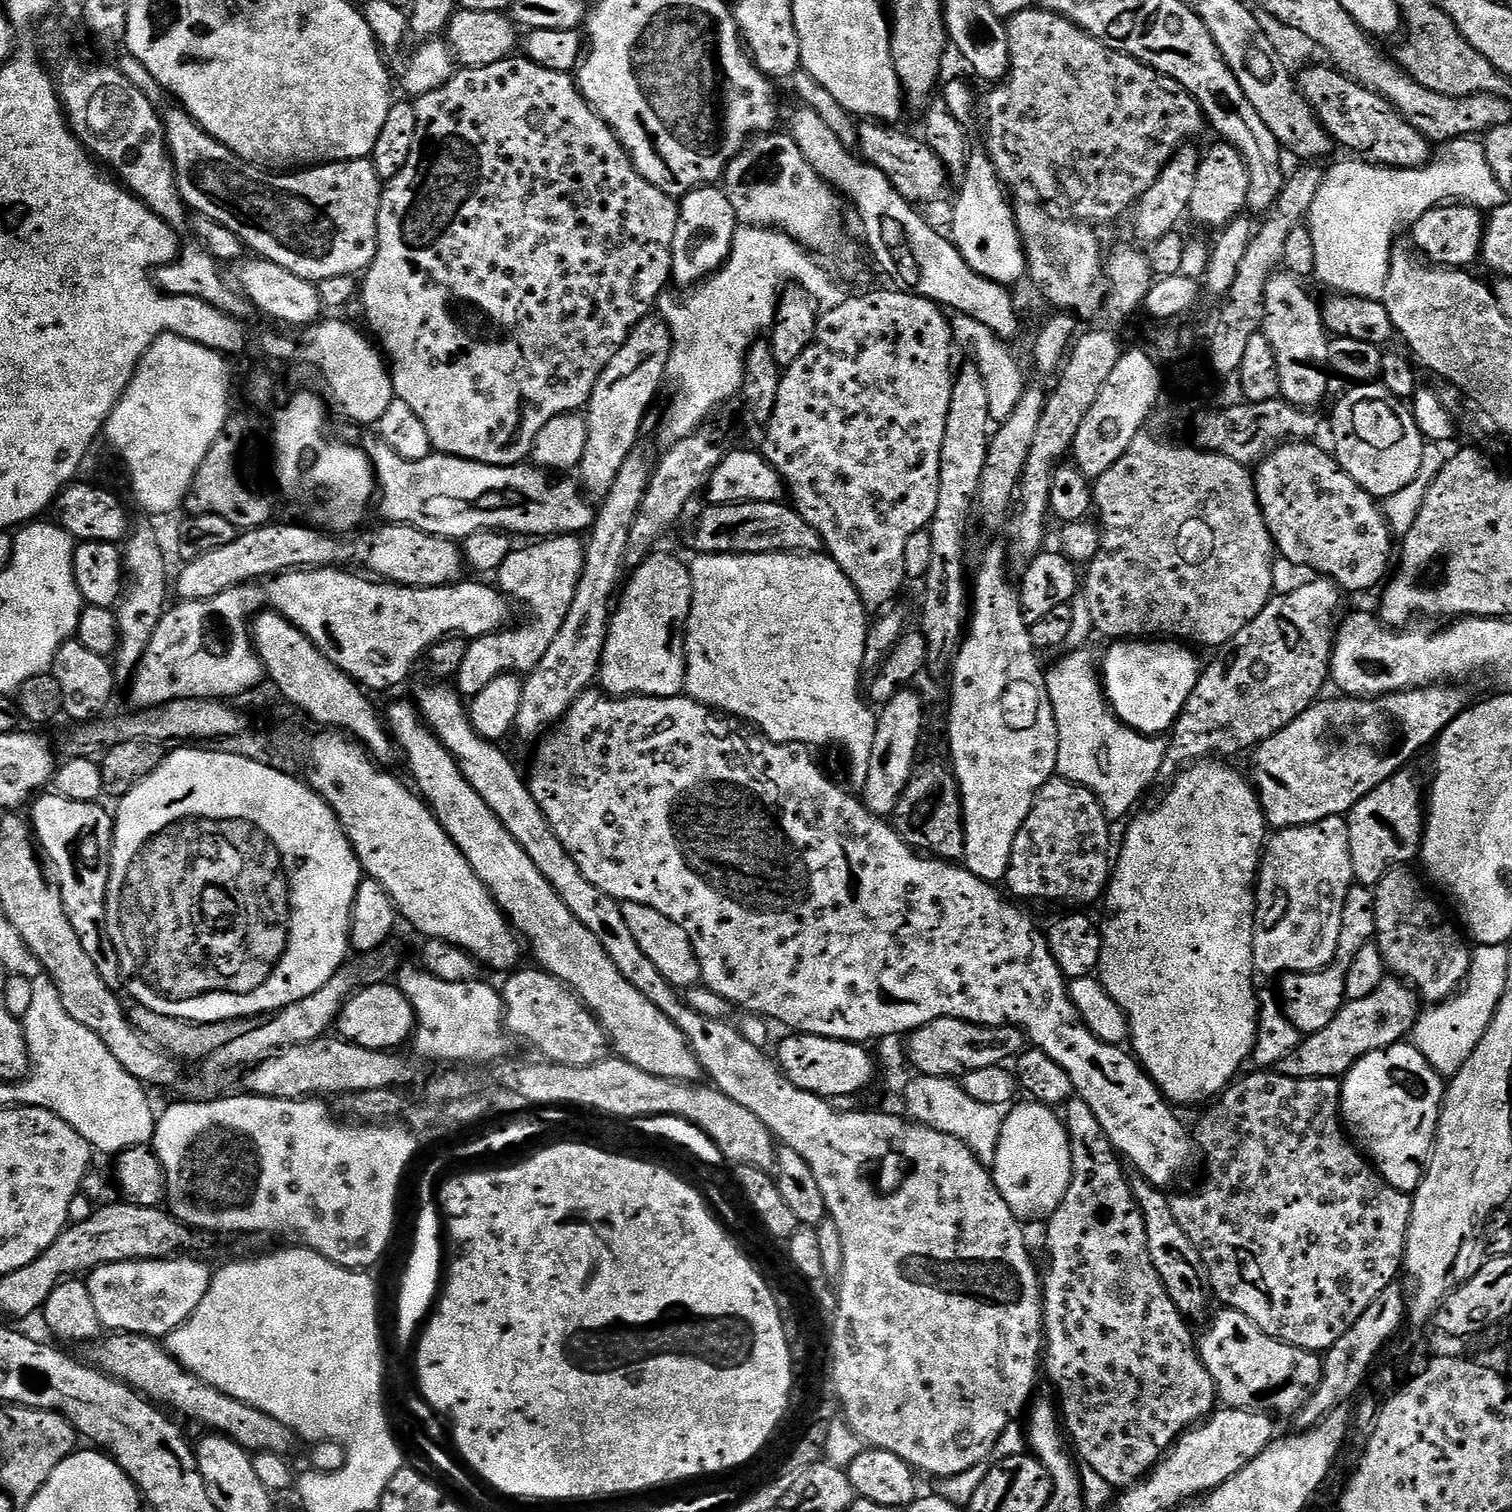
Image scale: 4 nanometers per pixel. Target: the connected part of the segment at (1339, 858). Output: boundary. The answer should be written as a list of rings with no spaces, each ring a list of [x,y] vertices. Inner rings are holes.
[[[1331,816],[1322,822],[1314,822],[1306,826],[1297,828],[1282,828],[1275,833],[1276,837],[1267,841],[1266,847],[1260,857],[1260,867],[1256,877],[1256,919],[1258,927],[1254,930],[1254,958],[1252,959],[1255,971],[1264,976],[1279,977],[1285,973],[1297,972],[1318,972],[1327,967],[1336,959],[1338,950],[1339,934],[1342,932],[1342,914],[1344,913],[1344,903],[1346,894],[1354,887],[1354,877],[1352,874],[1352,859],[1350,858],[1350,830],[1345,817]]]

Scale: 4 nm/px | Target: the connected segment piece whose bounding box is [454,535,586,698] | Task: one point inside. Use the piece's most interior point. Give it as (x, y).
(544, 577)

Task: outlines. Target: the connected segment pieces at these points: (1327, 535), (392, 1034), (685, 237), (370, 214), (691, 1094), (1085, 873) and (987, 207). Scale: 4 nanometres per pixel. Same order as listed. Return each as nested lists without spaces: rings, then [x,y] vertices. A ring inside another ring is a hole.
[[[1285,442],[1270,453],[1264,460],[1260,461],[1254,472],[1256,481],[1256,497],[1260,503],[1262,514],[1266,518],[1266,526],[1270,530],[1272,540],[1276,544],[1276,551],[1281,557],[1284,556],[1292,564],[1305,564],[1308,568],[1313,568],[1313,573],[1319,574],[1321,577],[1333,580],[1341,590],[1348,592],[1368,592],[1380,579],[1383,581],[1389,575],[1388,559],[1393,559],[1394,548],[1392,552],[1392,540],[1394,541],[1394,531],[1388,524],[1388,518],[1384,514],[1384,509],[1378,503],[1377,497],[1371,496],[1362,486],[1358,486],[1358,482],[1354,482],[1354,478],[1350,478],[1350,474],[1346,474],[1346,470],[1336,460],[1335,455],[1331,451],[1323,452],[1316,445],[1316,442]]]
[[[389,982],[361,988],[344,1004],[336,1023],[337,1033],[352,1044],[380,1051],[394,1050],[411,1039],[415,1031],[415,1012],[399,985]]]
[[[705,186],[690,190],[679,197],[680,213],[678,226],[674,230],[672,247],[672,280],[680,286],[695,286],[707,280],[728,261],[732,243],[736,237],[738,221],[730,198],[726,198],[723,187]]]
[[[176,106],[173,109],[173,112],[167,113],[165,111],[162,116],[165,139],[167,140],[168,151],[171,153],[177,190],[189,209],[195,210],[199,215],[206,216],[214,222],[220,223],[227,230],[233,231],[243,242],[245,249],[252,251],[253,248],[256,251],[253,253],[257,257],[274,262],[286,270],[298,274],[298,278],[303,280],[319,282],[324,279],[336,278],[339,275],[356,276],[371,266],[373,258],[376,257],[376,247],[378,246],[378,210],[380,209],[380,194],[382,191],[382,181],[376,173],[376,168],[373,166],[371,159],[342,160],[331,164],[308,166],[303,170],[292,170],[287,174],[273,174],[263,167],[248,164],[242,158],[238,158],[225,144],[218,142],[213,136],[206,134],[206,130],[198,127],[183,108]]]
[[[610,1056],[589,1067],[570,1067],[559,1064],[556,1068],[538,1066],[504,1066],[500,1078],[536,1100],[581,1100],[597,1105],[597,1111],[604,1108],[634,1114],[644,1110],[676,1110],[700,1120],[709,1132],[720,1140],[721,1147],[728,1155],[740,1160],[752,1161],[763,1170],[775,1169],[778,1164],[778,1141],[772,1131],[761,1122],[756,1114],[744,1106],[727,1098],[714,1086],[702,1086],[696,1082],[683,1082],[666,1079],[664,1076],[647,1074],[640,1067],[627,1060]]]
[[[1053,778],[1040,787],[1040,792],[1034,798],[1030,814],[1026,814],[1026,822],[1022,822],[1022,830],[1018,830],[1018,838],[1014,838],[1014,850],[1010,854],[1010,866],[1008,867],[1008,874],[1006,877],[1006,885],[1008,884],[1007,891],[1013,897],[1024,900],[1049,900],[1052,904],[1076,904],[1072,906],[1084,906],[1080,904],[1092,904],[1101,899],[1105,895],[1108,881],[1112,875],[1114,867],[1114,844],[1112,848],[1112,828],[1113,825],[1108,819],[1108,815],[1104,813],[1104,807],[1099,798],[1092,793],[1086,786],[1075,784],[1063,778]]]
[[[973,151],[964,168],[962,183],[964,185],[960,188],[960,197],[952,208],[950,239],[962,258],[966,258],[966,262],[980,276],[998,284],[1013,286],[1020,279],[1025,279],[1028,258],[1024,255],[1024,243],[1020,240],[1016,213],[1013,205],[1008,205],[1008,200],[1004,197],[1006,190],[1000,183],[992,159],[983,151]]]

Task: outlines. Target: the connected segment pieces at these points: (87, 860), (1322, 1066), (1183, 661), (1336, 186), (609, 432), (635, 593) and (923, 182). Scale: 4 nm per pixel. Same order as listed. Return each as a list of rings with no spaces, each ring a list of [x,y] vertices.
[[[40,794],[31,805],[30,824],[43,855],[51,860],[56,878],[60,881],[62,902],[70,918],[70,926],[74,926],[78,942],[82,942],[82,950],[90,954],[90,962],[94,962],[104,980],[116,982],[120,976],[120,960],[116,957],[115,946],[104,940],[103,924],[104,912],[109,911],[108,879],[114,816],[102,805],[100,802],[74,802],[55,794]]]
[[[1385,978],[1366,998],[1348,1000],[1328,1026],[1307,1033],[1300,1045],[1278,1065],[1281,1076],[1290,1078],[1343,1078],[1363,1056],[1401,1043],[1420,1017],[1422,1001],[1411,984],[1399,978]]]
[[[1128,638],[1111,646],[1104,656],[1104,668],[1102,664],[1102,687],[1112,711],[1146,736],[1167,733],[1198,682],[1202,660],[1200,664],[1191,647],[1168,638]]]
[[[1468,138],[1463,141],[1464,149],[1460,152],[1460,144],[1456,142],[1448,142],[1443,145],[1444,157],[1441,160],[1433,159],[1431,162],[1418,168],[1390,168],[1383,164],[1374,164],[1362,160],[1362,162],[1340,162],[1332,168],[1325,171],[1322,186],[1319,187],[1318,194],[1315,195],[1314,205],[1308,213],[1307,225],[1311,236],[1314,238],[1314,276],[1320,279],[1326,287],[1332,288],[1333,293],[1343,294],[1346,296],[1361,296],[1362,298],[1382,301],[1383,291],[1386,290],[1386,280],[1388,271],[1391,268],[1391,250],[1392,245],[1398,239],[1396,231],[1399,228],[1407,229],[1409,226],[1416,224],[1418,218],[1422,218],[1422,214],[1426,214],[1431,208],[1439,208],[1441,204],[1449,202],[1459,202],[1462,204],[1470,204],[1481,210],[1493,210],[1502,207],[1503,204],[1509,203],[1509,193],[1504,191],[1503,186],[1498,182],[1498,178],[1494,174],[1494,170],[1490,166],[1486,155],[1485,145],[1479,144],[1479,139]]]
[[[649,314],[631,331],[626,343],[607,364],[606,370],[602,370],[586,405],[588,437],[585,454],[578,465],[579,479],[589,489],[597,488],[600,494],[607,494],[618,478],[623,460],[638,447],[639,440],[636,439],[640,436],[644,415],[660,383],[665,383],[671,353],[672,332],[668,324],[663,317]]]
[[[657,550],[648,556],[637,568],[631,569],[632,577],[628,585],[623,585],[624,597],[615,605],[611,613],[611,621],[608,625],[608,637],[605,640],[604,653],[601,656],[598,684],[609,696],[679,696],[685,691],[688,682],[688,649],[686,647],[685,628],[688,622],[688,615],[692,612],[692,574],[687,563],[683,564],[676,556],[667,556],[663,550]]]
[[[865,119],[860,128],[860,148],[858,152],[869,164],[873,164],[913,206],[921,206],[927,200],[936,200],[944,192],[944,187],[950,183],[950,177],[944,170],[944,164],[928,149],[923,139],[915,140],[904,132],[899,132],[896,126],[884,122]]]

